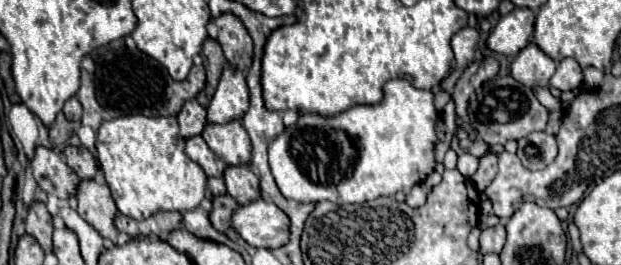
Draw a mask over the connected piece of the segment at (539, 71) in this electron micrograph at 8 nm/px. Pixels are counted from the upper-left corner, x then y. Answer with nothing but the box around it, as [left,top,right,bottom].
[511,42,557,86]

